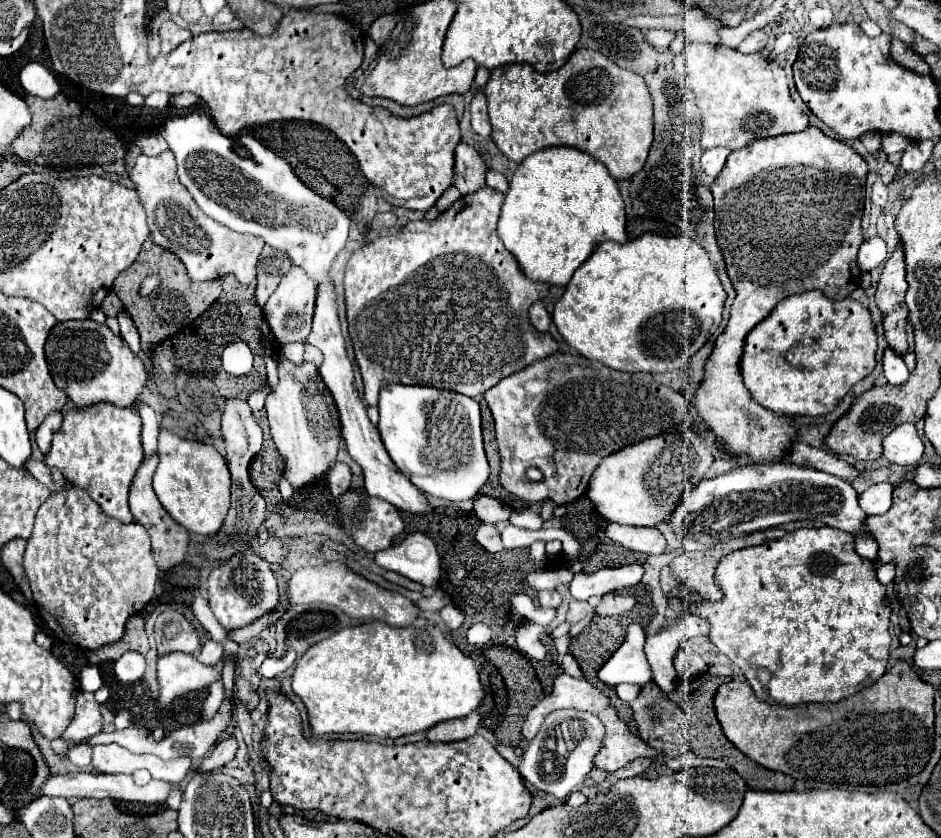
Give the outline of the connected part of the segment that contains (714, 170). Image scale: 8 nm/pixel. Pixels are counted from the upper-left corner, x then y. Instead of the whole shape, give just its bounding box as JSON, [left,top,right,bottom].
[701,147,729,177]

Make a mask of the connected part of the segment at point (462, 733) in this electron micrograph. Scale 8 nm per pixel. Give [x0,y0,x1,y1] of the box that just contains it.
[427,711,479,743]

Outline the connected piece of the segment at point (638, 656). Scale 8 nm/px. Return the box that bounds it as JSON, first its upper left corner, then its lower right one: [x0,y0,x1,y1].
[597,623,653,685]

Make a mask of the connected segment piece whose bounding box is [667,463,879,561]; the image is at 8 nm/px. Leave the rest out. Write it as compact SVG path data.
M793 463L737 467L713 479L701 479L693 491L681 495L667 527L701 545L715 545L733 537L749 535L769 527L779 527L789 521L821 521L829 527L855 535L855 551L865 559L877 557L877 541L865 529L867 515L857 503L857 491L851 483L811 467L797 467Z

